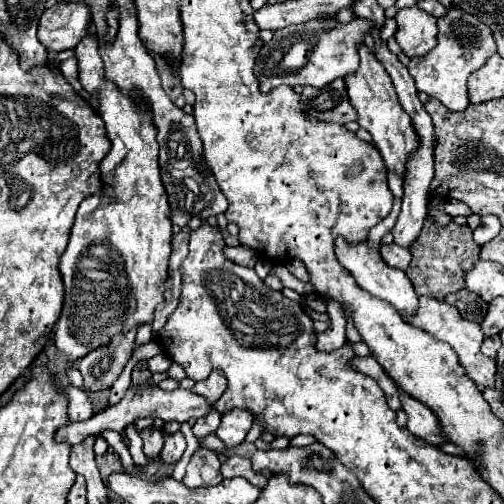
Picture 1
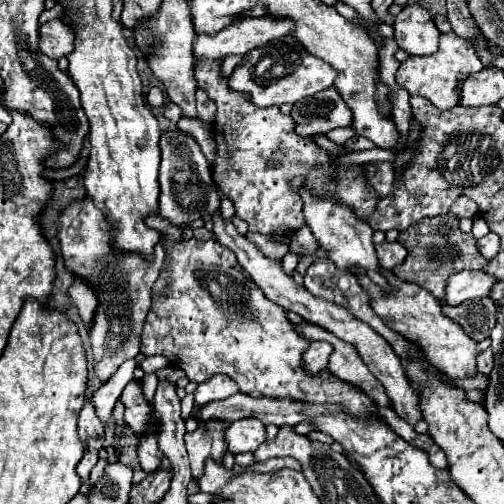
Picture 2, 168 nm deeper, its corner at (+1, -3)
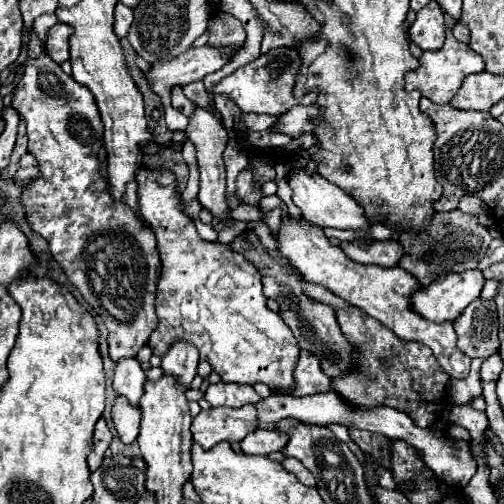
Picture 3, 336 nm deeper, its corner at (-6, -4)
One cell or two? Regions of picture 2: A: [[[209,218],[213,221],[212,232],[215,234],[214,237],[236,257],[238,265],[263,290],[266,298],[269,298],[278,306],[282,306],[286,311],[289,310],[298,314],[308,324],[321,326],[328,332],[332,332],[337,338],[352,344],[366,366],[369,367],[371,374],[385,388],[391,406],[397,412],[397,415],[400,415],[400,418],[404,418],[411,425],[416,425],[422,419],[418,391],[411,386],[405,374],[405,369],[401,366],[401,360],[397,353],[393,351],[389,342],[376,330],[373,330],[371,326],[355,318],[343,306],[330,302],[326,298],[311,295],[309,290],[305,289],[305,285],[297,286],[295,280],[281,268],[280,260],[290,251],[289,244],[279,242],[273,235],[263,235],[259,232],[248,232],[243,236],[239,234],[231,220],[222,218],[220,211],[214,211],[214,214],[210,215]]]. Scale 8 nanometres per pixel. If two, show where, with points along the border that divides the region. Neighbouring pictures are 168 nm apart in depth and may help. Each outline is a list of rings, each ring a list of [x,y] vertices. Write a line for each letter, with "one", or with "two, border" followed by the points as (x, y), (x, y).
A: two, border (246, 235), (265, 255), (279, 261)

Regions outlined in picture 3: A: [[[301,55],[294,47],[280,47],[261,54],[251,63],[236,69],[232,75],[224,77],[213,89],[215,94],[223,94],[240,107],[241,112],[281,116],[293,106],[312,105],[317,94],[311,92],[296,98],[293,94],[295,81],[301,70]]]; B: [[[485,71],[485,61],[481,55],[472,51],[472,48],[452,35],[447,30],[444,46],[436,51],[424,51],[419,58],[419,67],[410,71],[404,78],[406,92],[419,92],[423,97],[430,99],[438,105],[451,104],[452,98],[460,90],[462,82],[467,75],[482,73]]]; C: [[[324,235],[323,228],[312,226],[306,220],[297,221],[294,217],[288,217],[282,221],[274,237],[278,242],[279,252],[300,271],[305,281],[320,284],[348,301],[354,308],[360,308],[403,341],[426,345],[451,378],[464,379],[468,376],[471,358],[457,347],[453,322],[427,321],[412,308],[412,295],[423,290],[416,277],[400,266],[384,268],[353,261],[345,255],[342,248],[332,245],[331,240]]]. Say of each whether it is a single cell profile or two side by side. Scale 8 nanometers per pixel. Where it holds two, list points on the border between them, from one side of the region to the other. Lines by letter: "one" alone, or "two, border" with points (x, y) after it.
A: one
B: one
C: one

